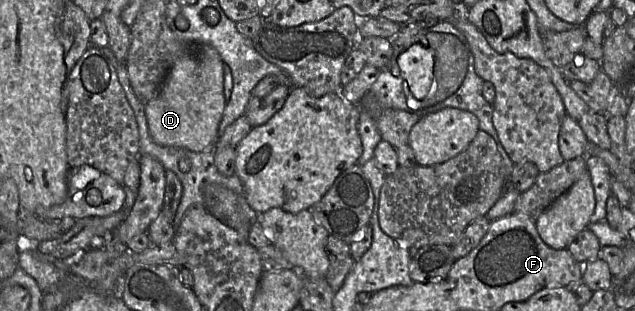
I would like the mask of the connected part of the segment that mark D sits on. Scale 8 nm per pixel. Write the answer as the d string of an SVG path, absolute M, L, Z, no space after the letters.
M196 44L193 53L176 60L157 97L145 104L149 133L160 146L203 152L219 139L218 128L225 107L224 62L212 46Z

